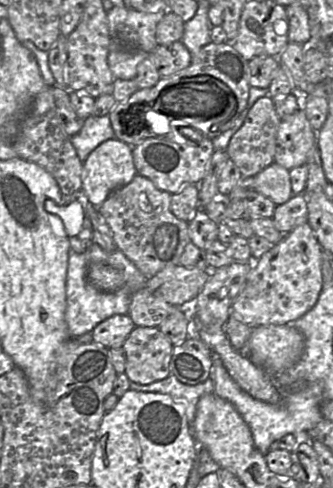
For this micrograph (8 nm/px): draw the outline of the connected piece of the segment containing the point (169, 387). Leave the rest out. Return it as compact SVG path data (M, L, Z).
M169 375L165 379L148 385L132 382L132 385L130 384L130 390L170 395L173 400L183 405L187 421L193 433L197 403L203 395L214 392L214 382L209 377L201 384L188 385L180 382L175 376Z

